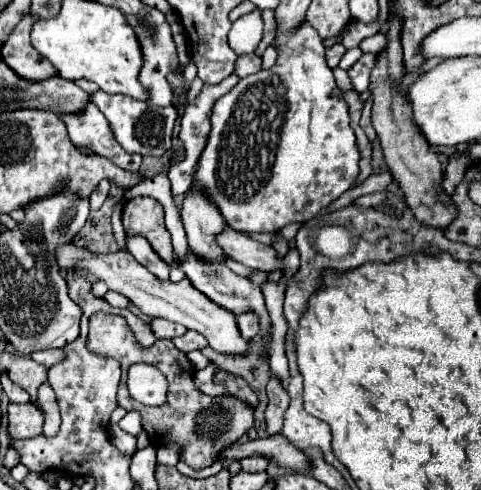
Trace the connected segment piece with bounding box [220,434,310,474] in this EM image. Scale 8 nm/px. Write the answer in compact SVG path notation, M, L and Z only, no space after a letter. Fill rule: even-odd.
M280 434L268 436L268 438L260 438L260 440L250 440L244 444L234 444L230 448L226 448L226 452L222 452L220 458L246 458L246 456L262 456L266 460L272 460L280 466L288 466L294 472L310 472L310 458L306 458L306 454L302 450L298 450L290 440L286 440Z

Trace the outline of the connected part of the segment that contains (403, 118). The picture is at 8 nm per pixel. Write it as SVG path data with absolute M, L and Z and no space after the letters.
M390 20L388 30L388 46L384 52L378 54L378 64L372 74L372 96L374 96L374 108L372 108L372 126L378 134L378 140L382 144L382 152L386 158L386 164L390 166L390 172L400 182L400 188L406 196L406 204L414 212L416 220L422 224L434 226L434 228L446 228L450 220L458 216L458 208L452 202L452 196L442 188L444 172L438 160L438 154L428 146L424 136L418 132L418 128L412 122L410 116L410 104L402 92L396 90L398 80L402 78L404 62L402 62L402 46L400 46L400 24L398 20Z

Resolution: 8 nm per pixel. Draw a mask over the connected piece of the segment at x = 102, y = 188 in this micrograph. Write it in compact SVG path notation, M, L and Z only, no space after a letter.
M100 180L100 184L98 184L98 188L92 192L92 196L90 196L90 208L92 210L98 210L102 204L104 204L104 200L106 200L106 196L108 196L108 190L110 190L110 182L108 180Z

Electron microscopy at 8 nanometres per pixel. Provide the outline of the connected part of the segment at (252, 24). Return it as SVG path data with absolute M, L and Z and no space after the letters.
M260 10L244 14L236 22L232 22L232 30L228 34L228 44L230 44L230 48L234 48L234 52L250 54L256 50L260 40L262 40Z

